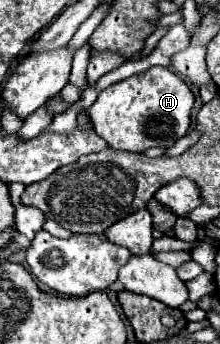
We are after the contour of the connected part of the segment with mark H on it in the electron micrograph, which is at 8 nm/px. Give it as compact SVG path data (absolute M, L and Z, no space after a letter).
M149 67L139 75L131 75L107 89L89 107L95 133L113 149L145 151L149 147L171 147L187 135L191 125L193 93L187 83L167 67Z

